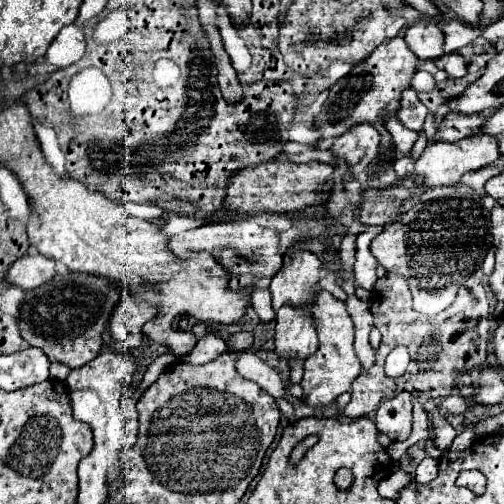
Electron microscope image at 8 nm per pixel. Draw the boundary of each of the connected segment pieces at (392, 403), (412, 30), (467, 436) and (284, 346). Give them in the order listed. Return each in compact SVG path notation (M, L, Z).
M410 392L384 400L374 414L376 428L392 440L406 440L412 428L412 398Z
M418 16L406 30L406 44L420 60L436 60L444 54L442 28L430 18Z
M464 430L464 432L455 437L449 450L456 451L466 450L472 446L476 438L477 436L473 431Z
M282 306L276 314L276 332L274 332L274 350L280 358L300 358L306 360L318 350L318 338L310 306L294 308Z

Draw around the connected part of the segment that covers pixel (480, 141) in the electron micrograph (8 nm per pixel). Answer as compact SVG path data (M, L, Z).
M482 134L478 138L466 138L466 140L456 142L456 144L446 144L446 142L428 144L426 150L422 152L422 156L414 164L414 172L418 176L424 176L424 184L420 184L418 188L444 190L444 188L452 186L454 182L458 182L466 172L480 170L480 168L484 168L486 164L492 164L498 158L500 158L498 140L490 134Z

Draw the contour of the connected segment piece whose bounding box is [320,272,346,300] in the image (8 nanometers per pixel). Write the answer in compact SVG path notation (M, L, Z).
M326 272L320 280L320 288L328 290L332 296L336 296L338 300L346 300L346 292L338 286L338 274L336 272Z

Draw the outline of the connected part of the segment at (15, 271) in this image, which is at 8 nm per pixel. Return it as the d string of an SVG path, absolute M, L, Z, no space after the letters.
M42 254L36 256L22 256L18 258L8 270L8 282L20 286L24 290L32 290L42 286L50 278L54 278L54 260Z

